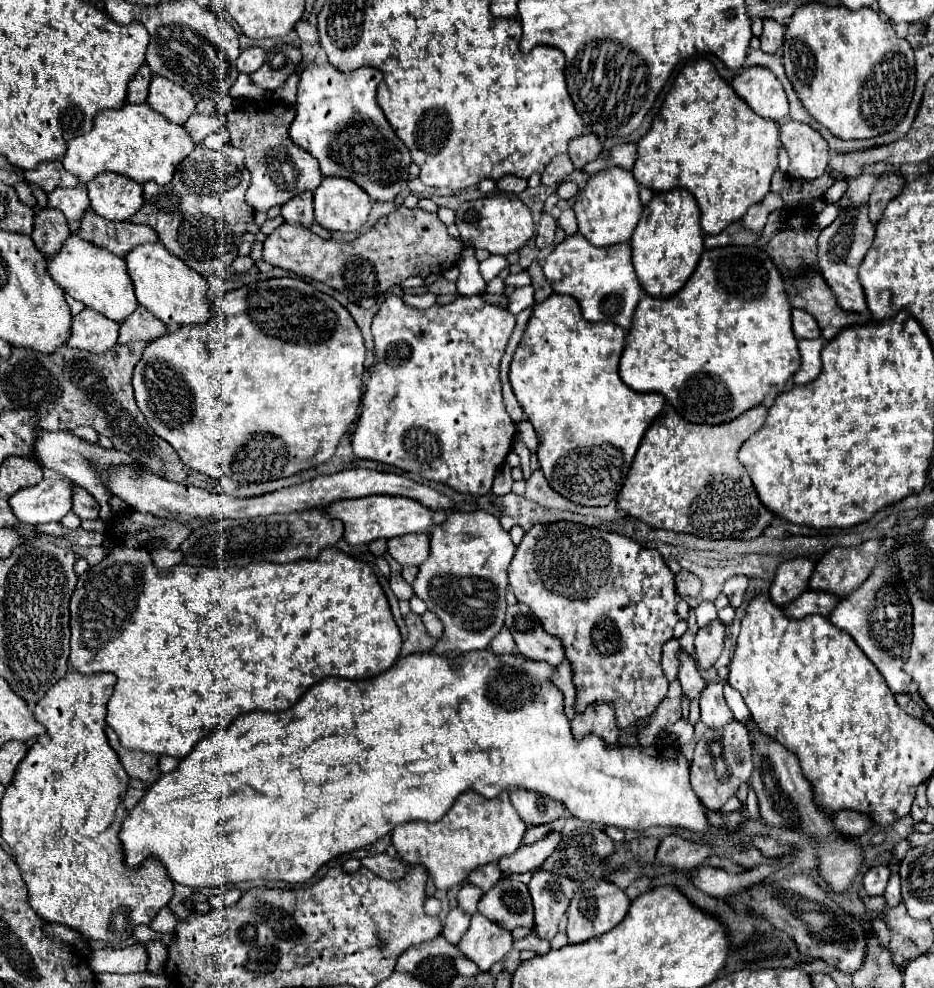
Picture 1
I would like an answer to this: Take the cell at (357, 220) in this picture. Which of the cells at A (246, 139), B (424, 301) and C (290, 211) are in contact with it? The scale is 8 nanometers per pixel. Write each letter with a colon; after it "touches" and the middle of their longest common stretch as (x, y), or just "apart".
A: touches (319, 184)
B: apart
C: touches (313, 207)

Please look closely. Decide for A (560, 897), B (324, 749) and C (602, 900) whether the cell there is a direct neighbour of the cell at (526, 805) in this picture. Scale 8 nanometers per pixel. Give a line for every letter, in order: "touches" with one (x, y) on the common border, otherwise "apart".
A: apart
B: touches (542, 793)
C: apart

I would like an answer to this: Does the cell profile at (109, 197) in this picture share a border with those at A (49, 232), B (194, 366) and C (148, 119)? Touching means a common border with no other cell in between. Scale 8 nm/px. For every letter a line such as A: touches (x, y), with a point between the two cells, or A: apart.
A: apart
B: apart
C: touches (116, 174)

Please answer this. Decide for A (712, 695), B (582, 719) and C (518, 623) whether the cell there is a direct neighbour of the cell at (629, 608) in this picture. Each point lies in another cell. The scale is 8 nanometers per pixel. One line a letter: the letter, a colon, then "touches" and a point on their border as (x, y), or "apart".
A: apart
B: touches (609, 705)
C: touches (543, 627)

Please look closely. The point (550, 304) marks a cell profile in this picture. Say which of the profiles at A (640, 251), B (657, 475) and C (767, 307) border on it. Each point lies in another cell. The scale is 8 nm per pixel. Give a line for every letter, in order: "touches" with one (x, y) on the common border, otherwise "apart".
A: apart
B: touches (637, 448)
C: touches (631, 386)

